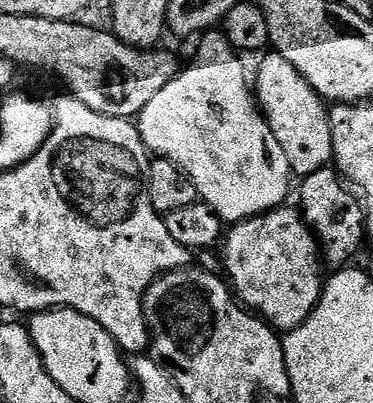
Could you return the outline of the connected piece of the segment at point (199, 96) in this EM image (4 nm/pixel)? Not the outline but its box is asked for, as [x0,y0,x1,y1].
[138,47,294,223]

